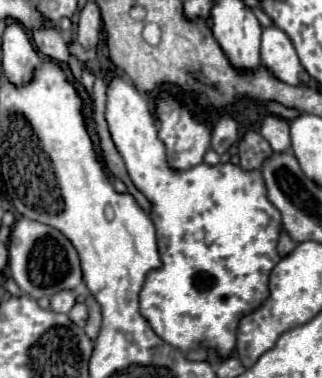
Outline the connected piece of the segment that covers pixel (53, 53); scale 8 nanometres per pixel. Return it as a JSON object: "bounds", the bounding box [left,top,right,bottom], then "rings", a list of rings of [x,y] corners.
{"bounds":[32,26,70,64],"rings":[[[54,26],[34,28],[32,30],[32,40],[44,56],[48,56],[48,58],[52,58],[60,64],[68,62],[70,52],[68,52],[68,46],[66,46],[66,42],[62,38],[62,32],[58,28],[54,28]]]}

